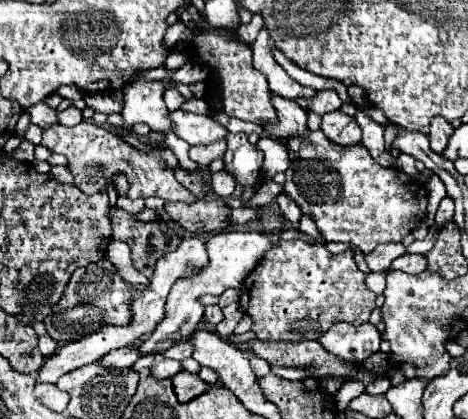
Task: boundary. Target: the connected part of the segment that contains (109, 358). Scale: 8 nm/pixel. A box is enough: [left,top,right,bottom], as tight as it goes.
[98,347,140,369]

